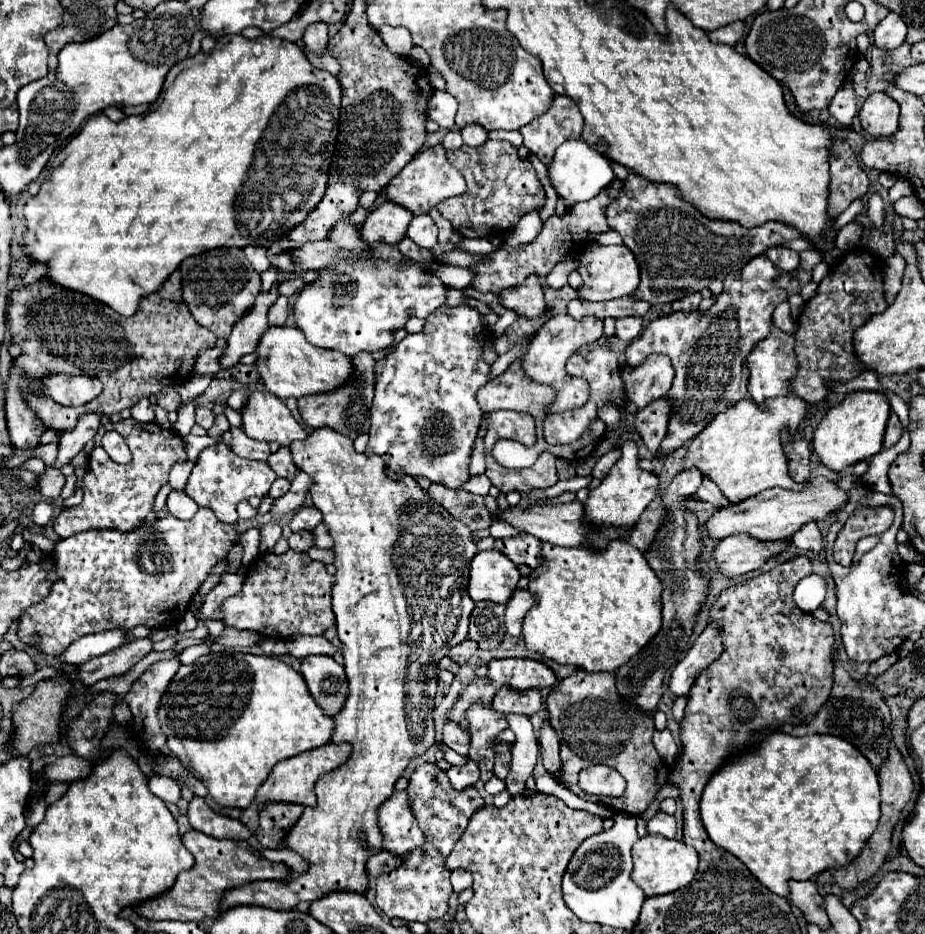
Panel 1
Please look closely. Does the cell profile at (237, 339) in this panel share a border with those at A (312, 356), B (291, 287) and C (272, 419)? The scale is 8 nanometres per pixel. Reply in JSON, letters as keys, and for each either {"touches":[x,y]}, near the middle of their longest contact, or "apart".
{"A":{"touches":[261,338]},"B":{"touches":[278,287]},"C":"apart"}

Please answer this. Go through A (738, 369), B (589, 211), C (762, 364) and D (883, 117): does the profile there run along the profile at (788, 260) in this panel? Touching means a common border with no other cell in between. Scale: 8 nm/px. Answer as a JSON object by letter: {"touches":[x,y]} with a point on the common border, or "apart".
{"A":{"touches":[772,263]},"B":"apart","C":"apart","D":"apart"}

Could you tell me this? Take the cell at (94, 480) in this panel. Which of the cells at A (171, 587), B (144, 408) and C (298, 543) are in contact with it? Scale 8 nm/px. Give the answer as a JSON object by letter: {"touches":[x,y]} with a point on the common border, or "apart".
{"A":{"touches":[103,529]},"B":{"touches":[141,421]},"C":"apart"}

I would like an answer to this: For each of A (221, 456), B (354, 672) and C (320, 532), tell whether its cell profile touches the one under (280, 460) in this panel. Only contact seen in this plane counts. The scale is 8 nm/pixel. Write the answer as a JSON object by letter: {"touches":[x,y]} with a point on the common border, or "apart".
{"A":{"touches":[271,469]},"B":{"touches":[293,459]},"C":"apart"}

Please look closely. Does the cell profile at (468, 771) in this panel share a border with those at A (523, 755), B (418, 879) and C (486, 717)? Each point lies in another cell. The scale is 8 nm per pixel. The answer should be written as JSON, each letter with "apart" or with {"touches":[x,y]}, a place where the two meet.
{"A":"apart","B":{"touches":[455,788]},"C":{"touches":[477,767]}}

